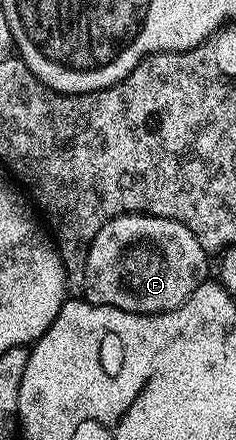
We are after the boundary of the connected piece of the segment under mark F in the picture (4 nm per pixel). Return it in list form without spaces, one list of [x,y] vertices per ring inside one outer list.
[[[121,214],[119,218],[104,224],[92,240],[84,272],[85,301],[133,314],[162,314],[166,310],[174,310],[184,304],[184,300],[188,300],[188,296],[192,296],[195,288],[204,281],[202,269],[206,266],[206,258],[208,252],[200,240],[184,228],[184,224],[151,214]]]

